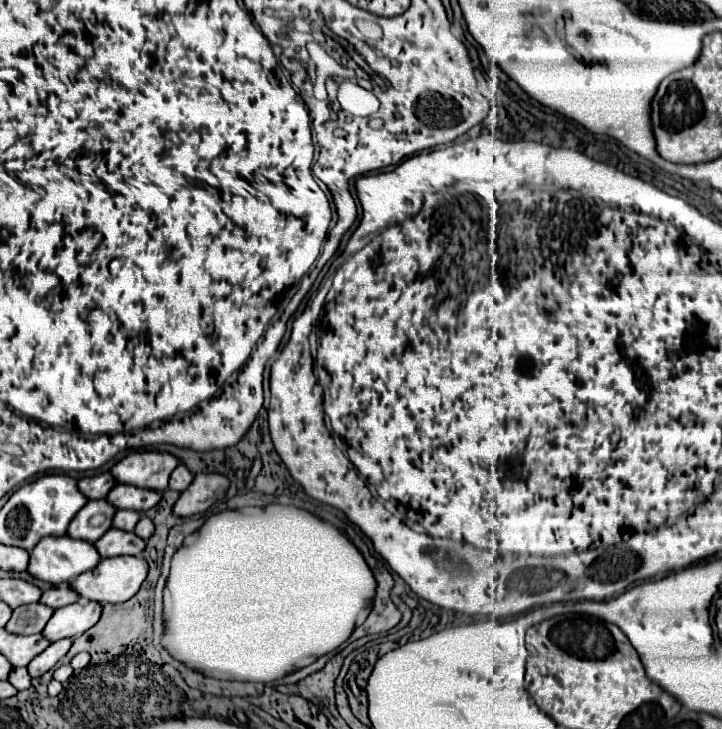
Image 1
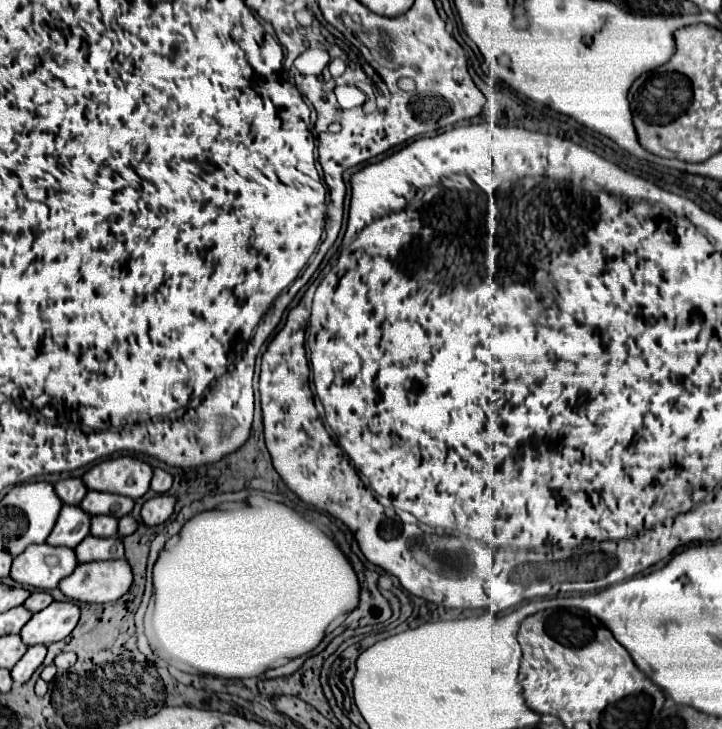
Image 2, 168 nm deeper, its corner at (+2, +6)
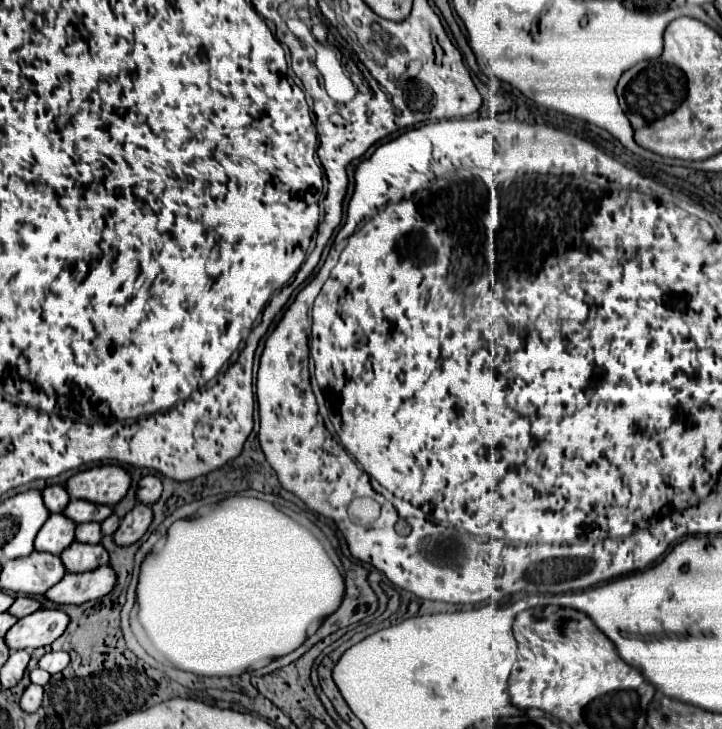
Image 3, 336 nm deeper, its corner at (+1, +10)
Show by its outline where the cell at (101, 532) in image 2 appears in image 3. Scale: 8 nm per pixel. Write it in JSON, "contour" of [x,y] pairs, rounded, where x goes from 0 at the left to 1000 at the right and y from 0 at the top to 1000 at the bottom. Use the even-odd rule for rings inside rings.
{"contour":[[[111,717],[105,723],[105,742],[114,745],[139,745],[141,731],[139,731],[139,717]]]}

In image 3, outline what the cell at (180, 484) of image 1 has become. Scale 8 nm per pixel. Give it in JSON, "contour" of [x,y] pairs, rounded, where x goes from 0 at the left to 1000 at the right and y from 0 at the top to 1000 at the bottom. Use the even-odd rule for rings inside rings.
{"contour":[[[202,652],[191,663],[191,687],[211,693],[224,676],[224,660],[216,652]]]}

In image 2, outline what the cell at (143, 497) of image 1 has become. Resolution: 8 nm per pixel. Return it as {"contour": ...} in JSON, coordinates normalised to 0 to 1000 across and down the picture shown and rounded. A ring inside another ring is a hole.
{"contour":[[[123,674],[115,687],[109,690],[109,695],[123,704],[126,709],[132,706],[157,706],[157,709],[170,709],[184,698],[184,684],[179,682],[165,682],[165,679],[154,679],[154,676],[132,676]]]}

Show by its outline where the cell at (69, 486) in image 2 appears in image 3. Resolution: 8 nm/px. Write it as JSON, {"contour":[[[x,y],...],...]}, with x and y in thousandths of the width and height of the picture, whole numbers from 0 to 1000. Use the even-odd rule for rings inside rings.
{"contour":[[[69,665],[58,674],[61,690],[69,698],[69,704],[86,704],[86,698],[97,690],[97,679],[91,676],[89,665]]]}

